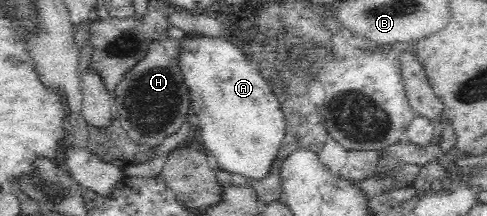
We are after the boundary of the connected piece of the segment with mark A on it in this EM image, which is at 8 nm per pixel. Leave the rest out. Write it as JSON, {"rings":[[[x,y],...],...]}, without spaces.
{"rings":[[[192,33],[186,36],[189,37],[181,39],[185,54],[180,56],[180,67],[192,100],[190,110],[200,118],[200,133],[209,150],[209,157],[216,160],[219,168],[225,172],[241,174],[254,181],[263,180],[278,157],[285,138],[286,120],[277,96],[271,92],[271,86],[259,74],[257,66],[253,66],[253,60],[246,57],[235,44],[221,38],[204,38]]]}

